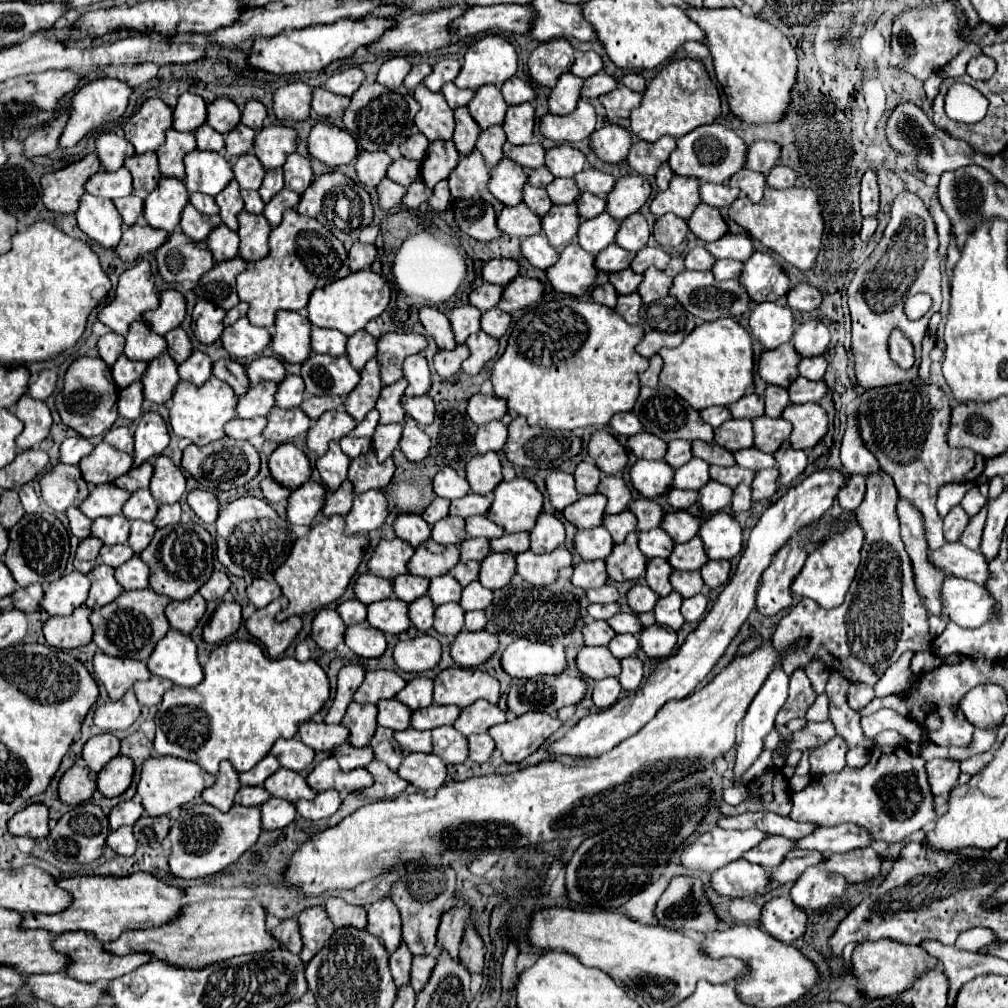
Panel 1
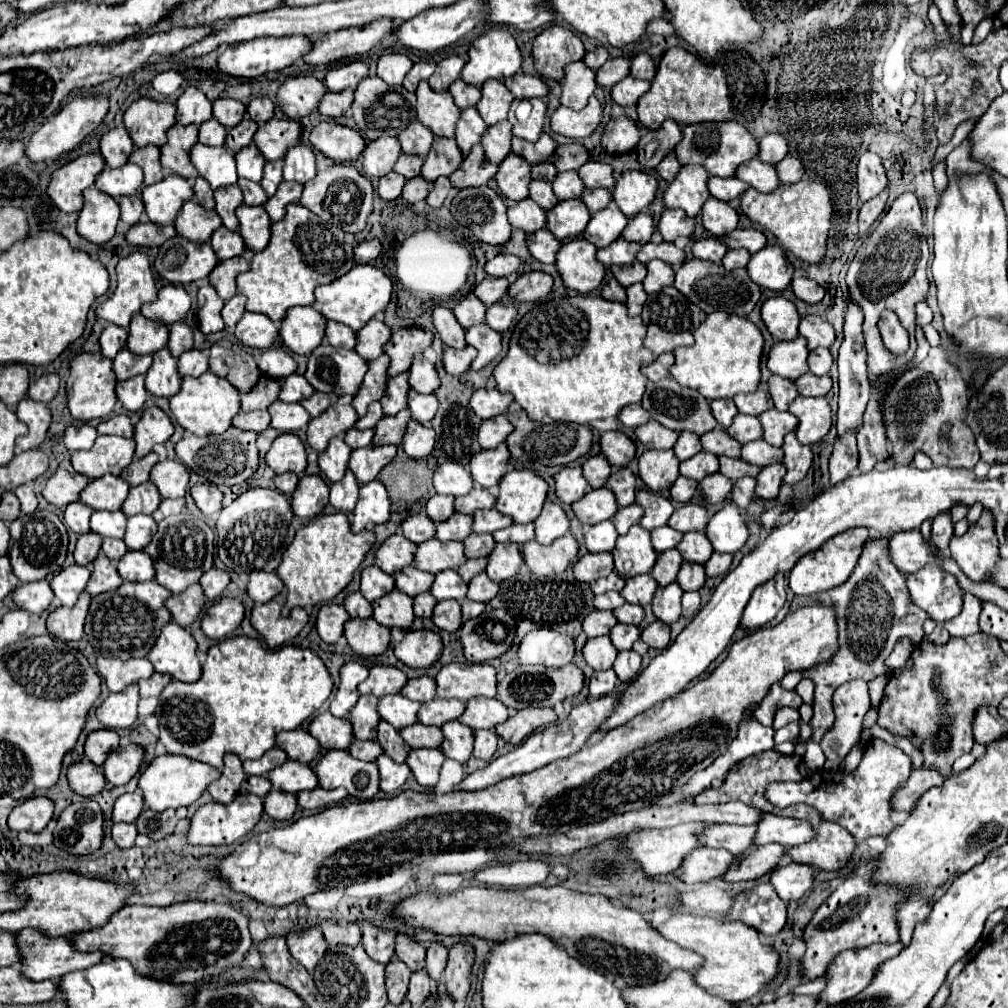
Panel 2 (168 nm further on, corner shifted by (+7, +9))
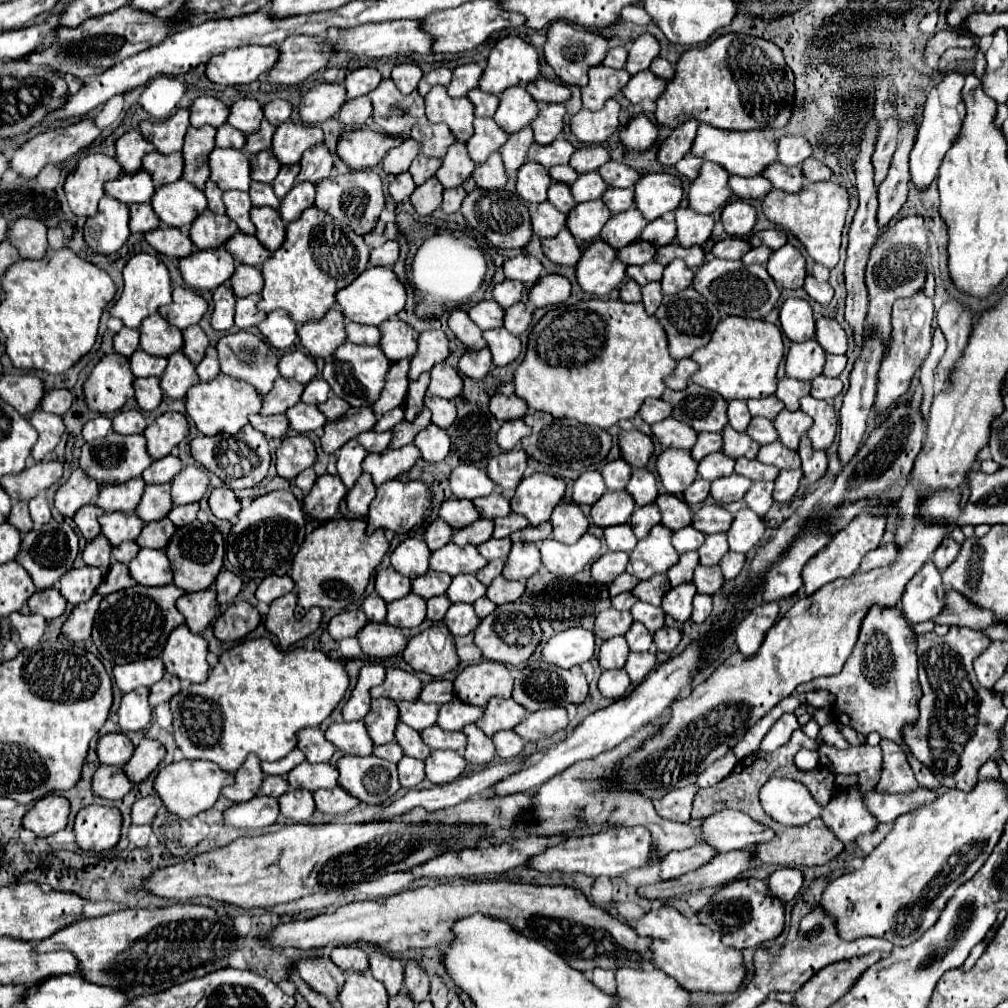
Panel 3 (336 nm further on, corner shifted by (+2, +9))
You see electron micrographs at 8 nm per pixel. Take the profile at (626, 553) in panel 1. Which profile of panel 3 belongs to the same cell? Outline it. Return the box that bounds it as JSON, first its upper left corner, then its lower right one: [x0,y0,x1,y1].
[628,525,680,579]

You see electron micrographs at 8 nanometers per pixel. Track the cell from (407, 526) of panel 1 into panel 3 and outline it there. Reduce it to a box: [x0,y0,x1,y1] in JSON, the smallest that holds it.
[424,519,454,551]

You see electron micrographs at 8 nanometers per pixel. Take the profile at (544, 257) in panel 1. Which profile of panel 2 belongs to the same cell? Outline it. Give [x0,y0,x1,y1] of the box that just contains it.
[525,229,561,263]

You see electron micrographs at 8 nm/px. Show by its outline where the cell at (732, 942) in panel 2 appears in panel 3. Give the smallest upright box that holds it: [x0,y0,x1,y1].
[634,905,746,993]

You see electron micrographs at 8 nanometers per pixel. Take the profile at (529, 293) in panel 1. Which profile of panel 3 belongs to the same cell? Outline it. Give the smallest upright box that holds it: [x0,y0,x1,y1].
[528,275,572,307]

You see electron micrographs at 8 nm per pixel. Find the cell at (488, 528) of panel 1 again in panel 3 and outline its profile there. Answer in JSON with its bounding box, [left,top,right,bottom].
[494,513,528,539]

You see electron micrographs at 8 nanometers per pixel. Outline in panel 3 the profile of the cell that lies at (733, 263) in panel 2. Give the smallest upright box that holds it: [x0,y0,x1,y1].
[742,247,772,265]

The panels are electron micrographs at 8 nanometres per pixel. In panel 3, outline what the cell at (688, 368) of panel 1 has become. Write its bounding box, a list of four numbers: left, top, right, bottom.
[692,317,784,399]

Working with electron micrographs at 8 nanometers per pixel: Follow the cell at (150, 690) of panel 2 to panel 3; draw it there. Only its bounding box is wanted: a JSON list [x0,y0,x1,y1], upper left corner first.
[150,673,180,707]

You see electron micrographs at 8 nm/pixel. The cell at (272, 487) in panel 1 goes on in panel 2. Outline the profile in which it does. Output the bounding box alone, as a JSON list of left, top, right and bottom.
[273,473,299,497]

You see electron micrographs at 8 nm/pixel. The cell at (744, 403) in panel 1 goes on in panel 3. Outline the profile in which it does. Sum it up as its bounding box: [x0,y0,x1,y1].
[748,397,784,419]

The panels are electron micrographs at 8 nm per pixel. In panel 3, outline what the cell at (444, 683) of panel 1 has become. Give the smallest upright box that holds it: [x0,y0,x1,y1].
[454,661,512,707]

